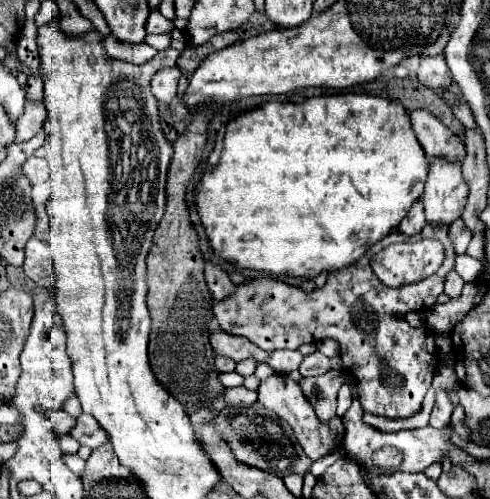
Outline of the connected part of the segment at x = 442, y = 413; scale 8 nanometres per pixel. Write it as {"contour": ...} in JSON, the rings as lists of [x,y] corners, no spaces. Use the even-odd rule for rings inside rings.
{"contour":[[[436,390],[436,402],[434,402],[434,410],[430,414],[430,426],[432,428],[444,428],[450,422],[452,410],[454,410],[454,406],[448,398],[448,392]]]}

